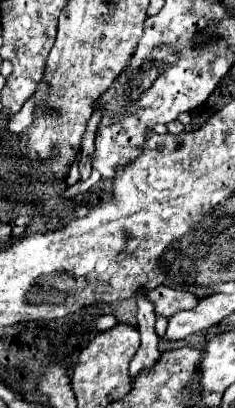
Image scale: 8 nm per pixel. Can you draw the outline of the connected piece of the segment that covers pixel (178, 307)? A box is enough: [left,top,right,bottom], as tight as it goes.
[149,285,199,317]

